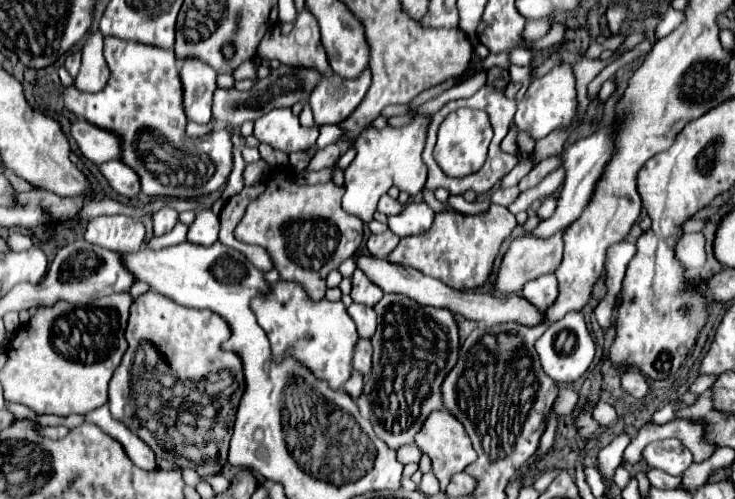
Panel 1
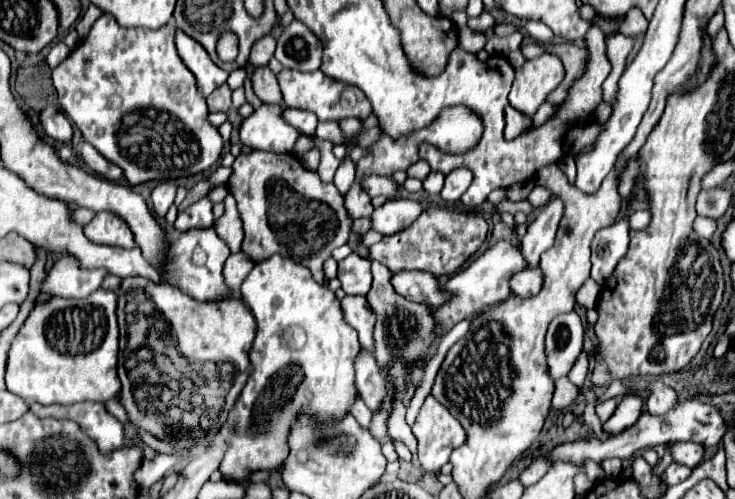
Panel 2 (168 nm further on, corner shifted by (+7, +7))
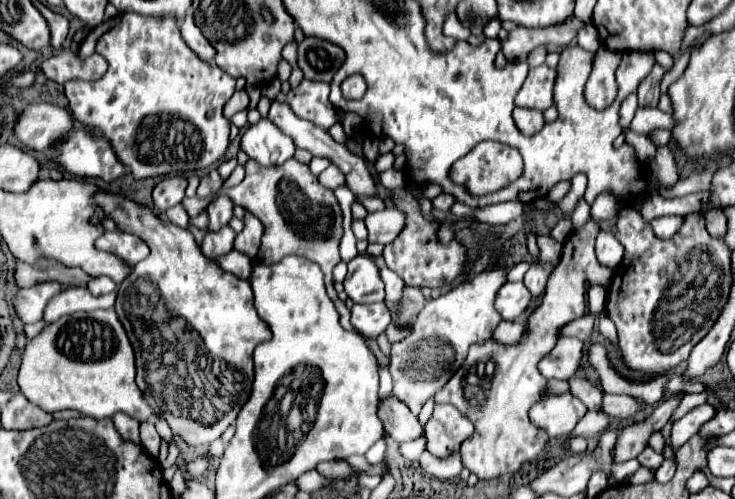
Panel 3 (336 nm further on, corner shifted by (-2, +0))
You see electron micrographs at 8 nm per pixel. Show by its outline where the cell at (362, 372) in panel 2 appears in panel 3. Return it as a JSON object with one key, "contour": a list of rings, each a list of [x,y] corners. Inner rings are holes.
{"contour":[[[393,396],[379,402],[377,414],[383,420],[385,434],[389,434],[395,442],[411,442],[423,436],[423,426],[419,424],[417,416]]]}

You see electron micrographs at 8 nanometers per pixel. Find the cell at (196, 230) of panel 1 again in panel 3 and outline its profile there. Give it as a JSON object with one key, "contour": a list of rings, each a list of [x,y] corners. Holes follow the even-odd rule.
{"contour":[[[219,196],[217,200],[213,200],[207,206],[207,214],[209,214],[209,228],[207,230],[219,230],[219,226],[229,224],[229,220],[233,218],[233,200],[227,196]]]}

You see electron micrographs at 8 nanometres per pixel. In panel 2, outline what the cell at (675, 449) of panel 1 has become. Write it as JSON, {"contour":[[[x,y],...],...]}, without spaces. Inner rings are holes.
{"contour":[[[672,441],[672,443],[666,443],[668,449],[670,449],[670,455],[672,455],[672,461],[680,463],[680,465],[686,465],[686,467],[696,467],[700,461],[702,461],[702,455],[704,455],[704,447],[698,445],[698,443],[688,443],[688,441]]]}

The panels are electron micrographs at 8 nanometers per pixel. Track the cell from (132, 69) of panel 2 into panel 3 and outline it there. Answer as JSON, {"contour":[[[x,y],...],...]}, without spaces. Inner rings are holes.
{"contour":[[[135,12],[117,14],[93,28],[81,42],[79,56],[87,58],[91,52],[101,54],[109,62],[109,68],[105,76],[95,82],[65,82],[71,114],[85,126],[95,128],[101,136],[107,136],[117,158],[131,170],[135,180],[165,174],[189,174],[223,158],[229,144],[229,120],[223,116],[223,106],[235,92],[235,78],[217,64],[201,60],[181,38],[173,16],[155,18]]]}

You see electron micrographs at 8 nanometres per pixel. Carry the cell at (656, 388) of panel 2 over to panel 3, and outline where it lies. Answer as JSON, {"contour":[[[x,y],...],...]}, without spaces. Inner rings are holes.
{"contour":[[[701,404],[695,410],[691,410],[689,414],[685,414],[681,420],[673,422],[673,428],[671,428],[671,446],[673,446],[673,452],[677,452],[693,434],[697,434],[699,428],[715,416],[715,412],[717,412],[715,406]]]}

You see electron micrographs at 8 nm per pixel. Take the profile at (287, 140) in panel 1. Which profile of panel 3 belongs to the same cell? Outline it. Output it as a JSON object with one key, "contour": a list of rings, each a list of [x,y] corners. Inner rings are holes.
{"contour":[[[263,118],[247,128],[241,138],[241,150],[263,166],[279,166],[293,156],[295,144],[273,122]]]}

